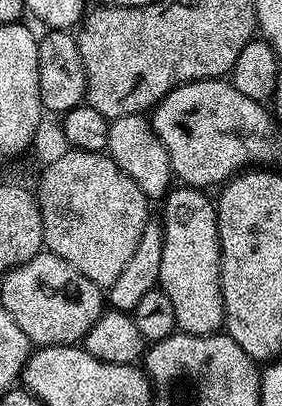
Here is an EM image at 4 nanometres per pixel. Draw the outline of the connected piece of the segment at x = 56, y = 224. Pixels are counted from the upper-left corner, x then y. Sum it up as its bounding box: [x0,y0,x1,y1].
[36,149,151,289]

